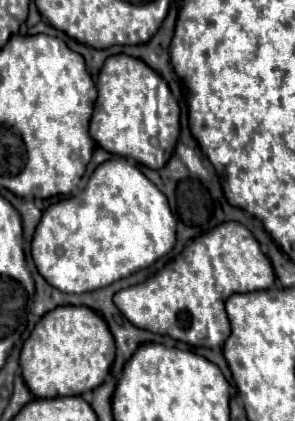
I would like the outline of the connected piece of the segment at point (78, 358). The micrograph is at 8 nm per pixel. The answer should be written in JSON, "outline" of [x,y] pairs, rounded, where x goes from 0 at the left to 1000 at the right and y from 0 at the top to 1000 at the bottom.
{"outline":[[[193,727],[186,736],[159,741],[125,774],[112,779],[105,798],[71,827],[71,879],[85,912],[125,945],[193,945],[193,941],[268,941],[288,926],[329,922],[369,884],[369,869],[390,850],[390,808],[369,789],[356,760],[288,727]]]}

